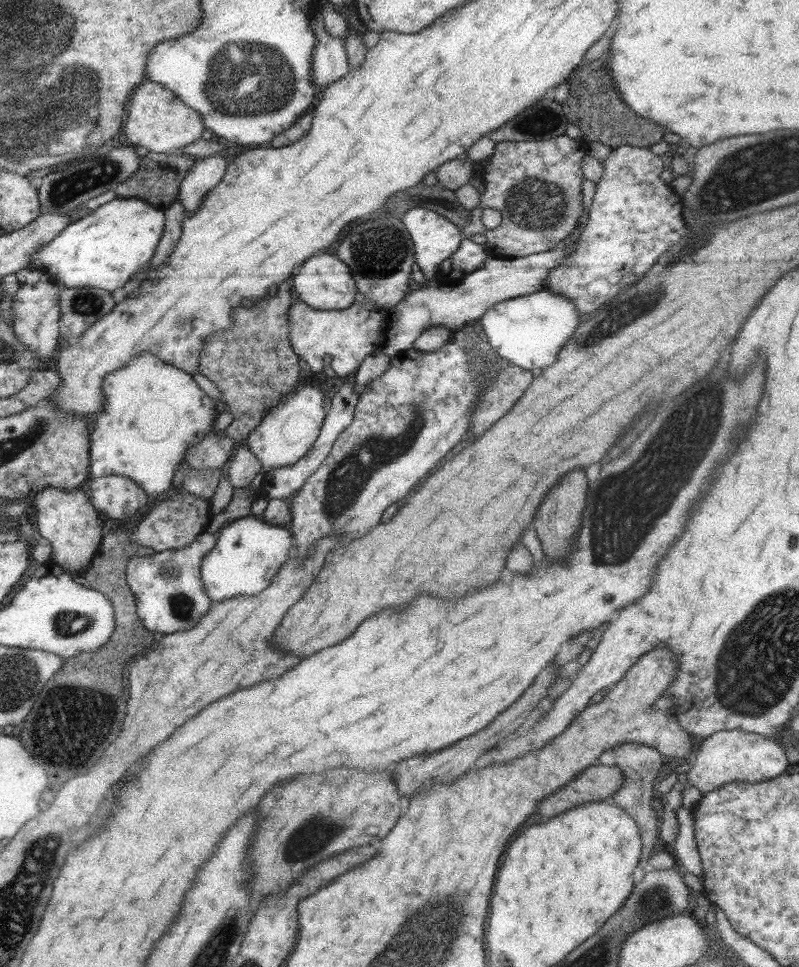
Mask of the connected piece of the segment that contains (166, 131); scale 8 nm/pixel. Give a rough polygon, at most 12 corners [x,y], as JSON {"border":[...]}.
{"border":[[159,82],[133,90],[128,140],[170,153],[198,140],[198,111]]}

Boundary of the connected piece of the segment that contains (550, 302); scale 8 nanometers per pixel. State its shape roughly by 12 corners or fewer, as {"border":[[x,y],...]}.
{"border":[[542,290],[498,302],[478,326],[531,371],[558,358],[581,317]]}

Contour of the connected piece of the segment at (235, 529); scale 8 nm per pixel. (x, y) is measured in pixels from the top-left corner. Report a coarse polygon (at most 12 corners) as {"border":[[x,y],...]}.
{"border":[[248,515],[202,557],[214,603],[258,594],[291,558],[286,529]]}

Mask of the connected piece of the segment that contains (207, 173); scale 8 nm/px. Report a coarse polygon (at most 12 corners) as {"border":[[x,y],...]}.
{"border":[[222,154],[198,157],[180,183],[178,200],[196,214],[226,172]]}

